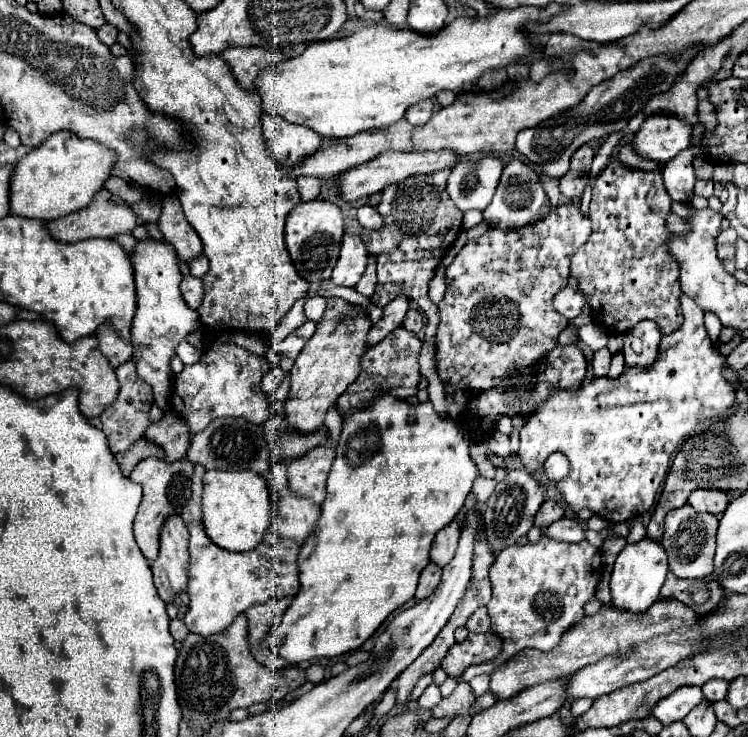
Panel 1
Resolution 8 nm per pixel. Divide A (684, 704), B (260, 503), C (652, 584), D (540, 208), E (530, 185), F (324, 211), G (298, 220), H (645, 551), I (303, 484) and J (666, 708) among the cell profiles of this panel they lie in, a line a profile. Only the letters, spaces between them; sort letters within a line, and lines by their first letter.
A J
B
C H
D E
F G
I

